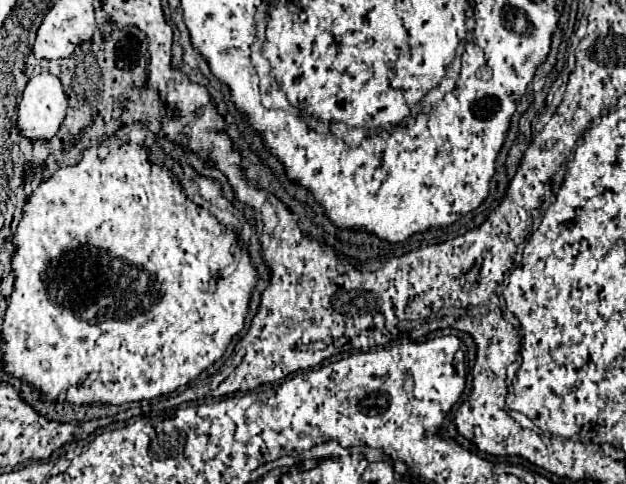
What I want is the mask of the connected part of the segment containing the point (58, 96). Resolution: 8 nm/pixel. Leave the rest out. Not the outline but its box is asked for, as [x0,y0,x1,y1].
[17,72,67,142]

